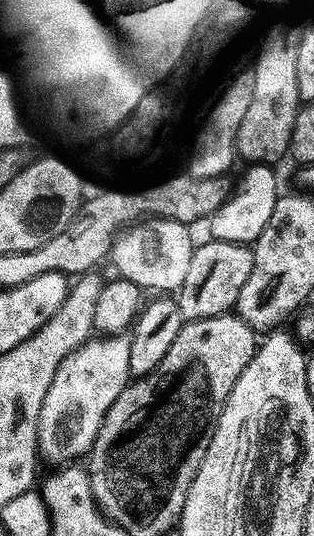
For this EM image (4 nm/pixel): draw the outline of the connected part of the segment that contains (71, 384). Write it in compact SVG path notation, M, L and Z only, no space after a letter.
M99 335L86 341L77 351L73 351L57 367L57 375L53 375L53 383L49 383L49 392L45 395L45 403L41 403L39 416L39 447L38 456L43 457L51 467L62 467L68 463L78 462L91 452L93 443L101 431L101 423L109 411L109 407L121 395L133 374L129 367L131 338L127 335Z

